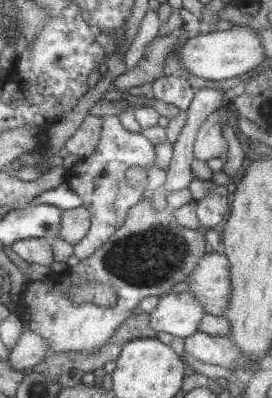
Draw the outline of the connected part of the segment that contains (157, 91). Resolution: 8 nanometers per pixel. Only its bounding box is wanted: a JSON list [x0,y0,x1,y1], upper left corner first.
[152,76,196,109]

